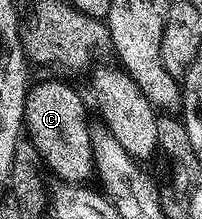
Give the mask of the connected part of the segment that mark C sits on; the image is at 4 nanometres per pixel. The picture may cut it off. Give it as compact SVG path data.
M49 79L46 83L34 82L25 94L23 131L33 148L39 153L42 164L49 167L64 183L84 184L94 174L91 125L85 117L85 103L73 87Z

